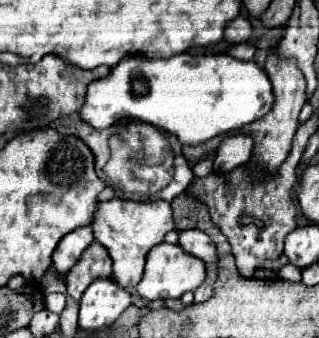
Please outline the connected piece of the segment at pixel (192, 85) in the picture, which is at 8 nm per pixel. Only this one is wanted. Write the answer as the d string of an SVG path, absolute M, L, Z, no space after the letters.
M182 52L172 58L130 54L106 78L88 86L80 116L94 128L110 128L122 120L146 122L176 136L182 146L198 146L218 134L260 120L272 102L270 80L256 62L236 60L228 54L192 56Z

